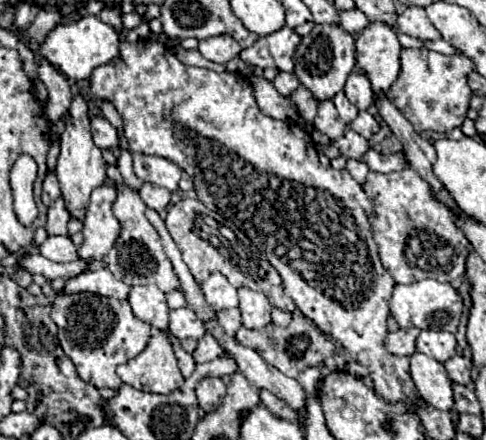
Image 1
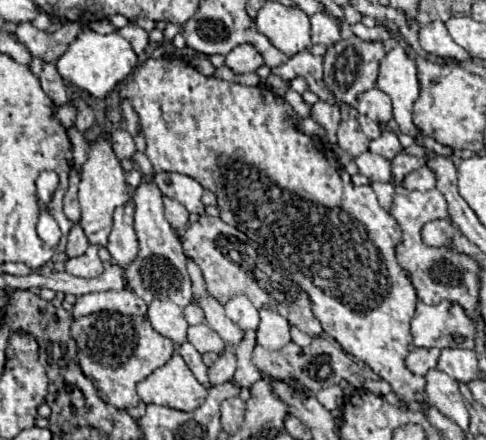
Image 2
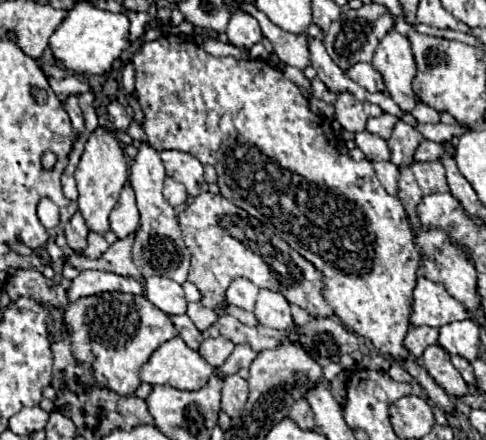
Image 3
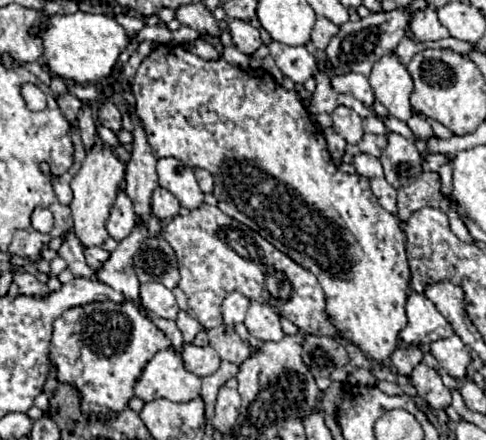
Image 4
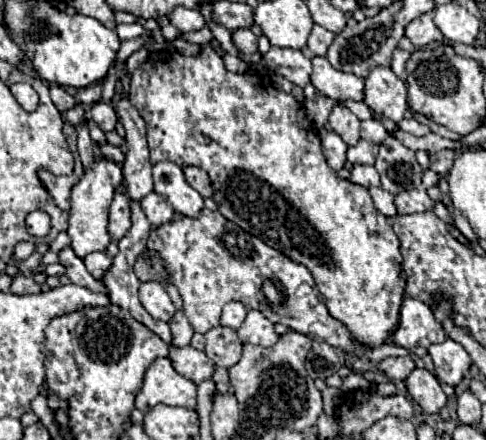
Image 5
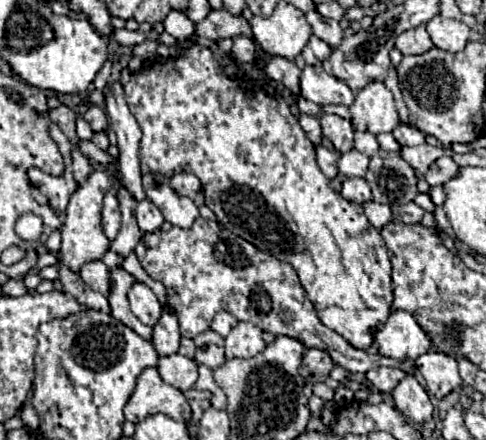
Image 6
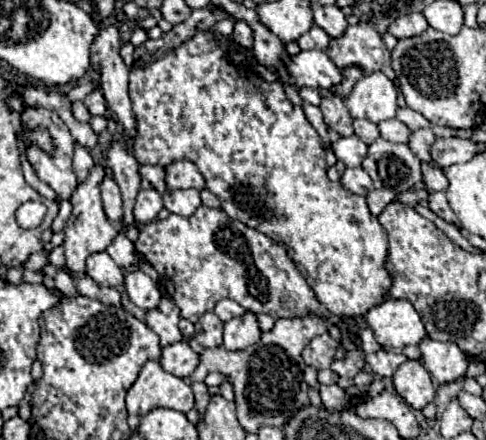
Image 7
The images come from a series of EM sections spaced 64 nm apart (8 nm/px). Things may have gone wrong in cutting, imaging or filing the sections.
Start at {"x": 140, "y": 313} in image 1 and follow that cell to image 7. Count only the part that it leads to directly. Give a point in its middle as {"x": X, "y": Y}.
{"x": 146, "y": 294}

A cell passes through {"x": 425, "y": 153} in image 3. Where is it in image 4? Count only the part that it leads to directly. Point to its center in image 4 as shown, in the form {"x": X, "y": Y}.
{"x": 433, "y": 164}

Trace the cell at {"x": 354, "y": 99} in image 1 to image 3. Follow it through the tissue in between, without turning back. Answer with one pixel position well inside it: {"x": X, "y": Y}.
{"x": 364, "y": 74}

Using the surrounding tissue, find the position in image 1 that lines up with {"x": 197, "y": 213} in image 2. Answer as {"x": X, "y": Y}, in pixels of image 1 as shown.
{"x": 175, "y": 196}

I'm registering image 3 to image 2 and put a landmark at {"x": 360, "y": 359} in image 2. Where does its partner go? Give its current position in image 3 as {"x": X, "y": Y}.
{"x": 361, "y": 336}

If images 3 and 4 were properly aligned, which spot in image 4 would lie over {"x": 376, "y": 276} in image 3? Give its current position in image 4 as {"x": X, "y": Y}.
{"x": 368, "y": 290}

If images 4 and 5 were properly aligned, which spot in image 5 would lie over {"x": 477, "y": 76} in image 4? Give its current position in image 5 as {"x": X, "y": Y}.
{"x": 473, "y": 80}

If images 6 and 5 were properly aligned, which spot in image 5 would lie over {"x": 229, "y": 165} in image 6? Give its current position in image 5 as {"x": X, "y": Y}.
{"x": 237, "y": 157}

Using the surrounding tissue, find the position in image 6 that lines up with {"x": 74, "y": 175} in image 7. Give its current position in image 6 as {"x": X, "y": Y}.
{"x": 74, "y": 186}

